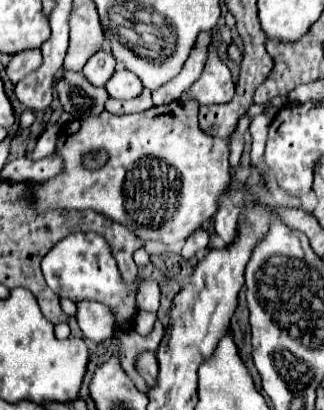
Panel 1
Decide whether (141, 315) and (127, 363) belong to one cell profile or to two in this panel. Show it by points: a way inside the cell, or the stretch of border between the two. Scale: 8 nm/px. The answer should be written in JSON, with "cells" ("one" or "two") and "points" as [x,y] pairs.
{"cells":"two","points":[[131,327],[134,328],[134,330],[136,330],[138,334],[147,336],[153,330],[154,324],[157,322],[157,320]]}

